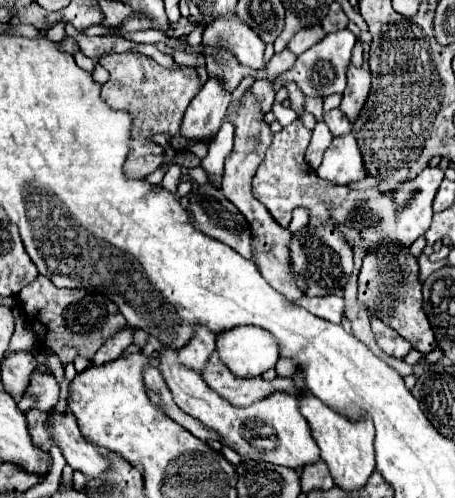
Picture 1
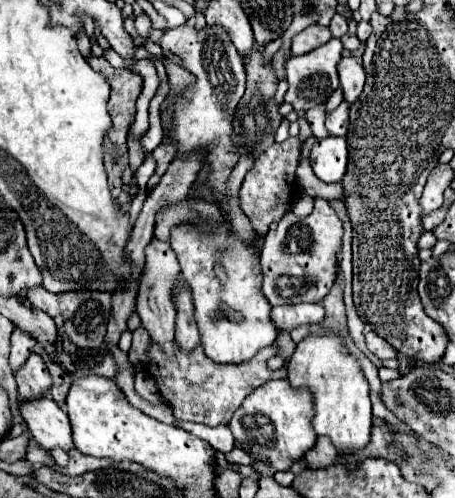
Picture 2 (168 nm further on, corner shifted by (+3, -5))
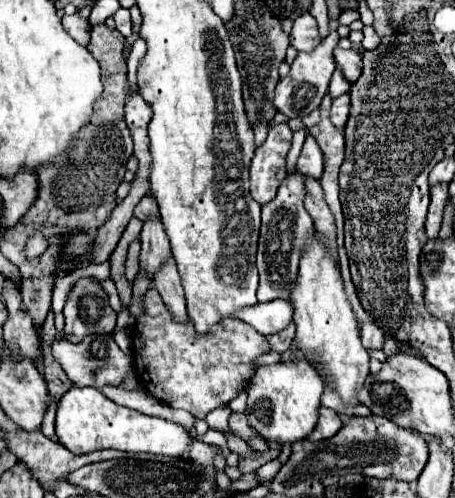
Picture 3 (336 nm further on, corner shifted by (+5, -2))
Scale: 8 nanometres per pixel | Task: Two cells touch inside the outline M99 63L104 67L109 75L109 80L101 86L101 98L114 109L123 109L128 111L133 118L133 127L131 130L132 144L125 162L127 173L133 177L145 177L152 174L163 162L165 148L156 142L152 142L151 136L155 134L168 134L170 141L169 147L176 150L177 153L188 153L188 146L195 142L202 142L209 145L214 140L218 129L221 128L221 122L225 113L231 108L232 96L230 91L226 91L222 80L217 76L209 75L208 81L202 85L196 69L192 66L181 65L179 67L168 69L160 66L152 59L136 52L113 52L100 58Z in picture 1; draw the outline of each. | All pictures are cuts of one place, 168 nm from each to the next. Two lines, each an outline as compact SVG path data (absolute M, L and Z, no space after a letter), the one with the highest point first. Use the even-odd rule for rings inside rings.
M113 52L100 58L99 63L109 75L109 80L101 86L101 98L114 109L128 111L133 118L131 130L132 144L125 162L127 173L133 177L145 177L152 174L163 162L165 148L152 142L155 134L168 134L169 147L177 153L188 153L188 146L195 142L209 145L214 137L206 139L187 139L181 134L184 113L193 98L202 90L203 85L196 69L181 65L168 69L152 59L136 52Z
M209 75L202 90L190 102L184 113L181 134L187 139L215 137L225 113L231 108L232 96L222 80Z

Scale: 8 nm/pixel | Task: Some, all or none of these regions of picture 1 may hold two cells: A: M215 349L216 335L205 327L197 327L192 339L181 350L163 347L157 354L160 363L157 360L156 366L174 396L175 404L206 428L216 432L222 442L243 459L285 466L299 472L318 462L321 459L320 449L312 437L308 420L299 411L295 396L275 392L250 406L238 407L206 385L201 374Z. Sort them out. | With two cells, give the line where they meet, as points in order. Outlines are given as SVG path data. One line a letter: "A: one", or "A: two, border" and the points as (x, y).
A: two, border (177, 351), (177, 361), (182, 366), (196, 371), (200, 375)

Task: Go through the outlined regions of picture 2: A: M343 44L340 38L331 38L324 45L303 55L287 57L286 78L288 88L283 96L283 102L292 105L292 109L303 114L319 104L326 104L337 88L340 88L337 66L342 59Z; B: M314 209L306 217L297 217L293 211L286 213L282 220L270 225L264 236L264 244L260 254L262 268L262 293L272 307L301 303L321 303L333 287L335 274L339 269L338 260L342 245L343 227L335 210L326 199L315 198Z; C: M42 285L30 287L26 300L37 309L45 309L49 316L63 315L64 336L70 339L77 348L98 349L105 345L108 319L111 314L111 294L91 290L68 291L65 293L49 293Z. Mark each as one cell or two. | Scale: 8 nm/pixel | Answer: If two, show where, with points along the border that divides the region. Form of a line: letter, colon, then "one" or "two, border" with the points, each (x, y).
A: one
B: one
C: one

